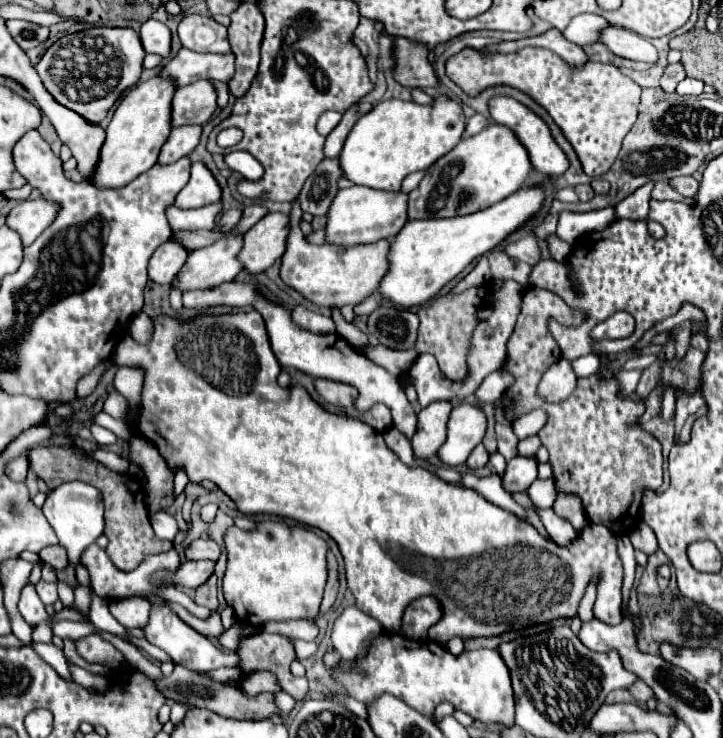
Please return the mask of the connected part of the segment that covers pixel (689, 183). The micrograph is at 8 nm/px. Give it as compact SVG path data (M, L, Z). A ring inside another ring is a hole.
M676 177L670 181L670 185L684 197L694 197L698 191L698 181L694 177Z

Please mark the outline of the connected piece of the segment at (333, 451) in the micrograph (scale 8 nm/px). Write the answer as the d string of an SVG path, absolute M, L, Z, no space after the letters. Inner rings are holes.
M252 311L248 315L200 315L194 317L192 321L178 321L176 317L170 315L160 315L156 319L152 319L154 323L154 333L152 339L144 345L140 345L138 341L134 341L130 335L126 335L120 345L114 349L114 363L116 365L128 365L128 367L144 367L146 375L144 375L144 389L142 389L142 403L140 403L140 411L138 417L134 419L134 433L142 435L144 439L148 439L158 453L164 457L164 461L168 463L168 469L172 473L178 473L180 469L188 475L190 483L202 483L202 481L212 481L216 487L220 487L238 507L240 513L244 515L256 515L256 513L270 513L270 515L280 515L280 517L288 517L294 519L298 523L310 525L310 527L318 527L322 531L326 531L340 547L342 557L344 557L344 565L346 565L346 579L348 579L348 589L352 591L352 595L356 597L356 605L372 615L374 619L378 619L382 623L382 627L388 633L400 633L400 625L402 625L402 615L404 609L408 607L408 603L412 603L418 597L424 595L434 595L440 599L442 603L442 611L444 611L444 623L446 623L446 631L438 631L436 627L432 627L432 637L438 635L438 639L442 641L450 641L452 637L492 637L492 635L500 635L506 631L514 631L520 627L528 627L534 623L544 623L544 621L552 621L558 617L574 617L578 611L578 603L584 595L584 589L590 581L592 575L600 573L600 585L598 585L598 597L594 603L594 617L608 623L608 625L617 625L622 621L622 583L624 579L624 571L622 562L619 558L616 544L616 537L612 535L612 531L604 525L586 525L586 529L578 535L578 539L568 545L568 547L560 547L552 541L546 541L530 523L518 519L516 515L488 503L478 491L474 489L466 489L454 483L446 483L440 477L424 471L424 469L410 469L406 467L398 455L394 451L388 451L384 437L380 433L376 433L370 425L364 425L348 415L336 415L326 411L320 403L316 403L308 391L300 385L282 389L278 385L278 375L282 371L280 363L276 361L272 349L270 349L270 341L268 341L268 333L264 327L264 319L258 311ZM544 549L548 549L552 561L544 559Z

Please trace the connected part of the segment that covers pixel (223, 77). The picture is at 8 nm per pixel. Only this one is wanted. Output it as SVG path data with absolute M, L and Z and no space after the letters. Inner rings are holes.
M180 49L174 59L162 69L164 77L176 79L176 85L190 85L198 79L214 79L228 83L234 77L234 55L232 53L196 53Z

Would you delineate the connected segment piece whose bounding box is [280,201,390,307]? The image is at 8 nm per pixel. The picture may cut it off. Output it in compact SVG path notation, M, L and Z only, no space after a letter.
M294 201L294 207L290 211L288 245L286 245L286 253L282 257L282 269L280 269L280 277L286 285L294 287L304 297L324 307L358 305L374 289L378 289L382 277L390 269L390 263L388 263L390 241L376 241L372 245L350 245L350 247L338 247L328 243L312 245L304 239L300 231L301 218L302 211L298 207L298 201Z

